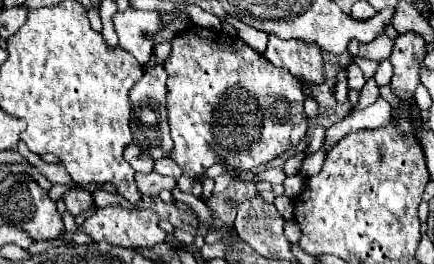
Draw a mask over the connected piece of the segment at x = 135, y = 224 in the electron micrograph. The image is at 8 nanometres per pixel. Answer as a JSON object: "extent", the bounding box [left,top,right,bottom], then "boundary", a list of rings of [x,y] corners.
{"extent":[83,204,167,248],"boundary":[[[119,204],[107,206],[107,208],[97,208],[93,216],[89,216],[83,222],[83,232],[91,236],[95,242],[107,242],[113,246],[121,248],[153,248],[159,242],[165,242],[167,234],[159,228],[159,218],[153,210],[143,210],[143,208],[123,208]]]}

